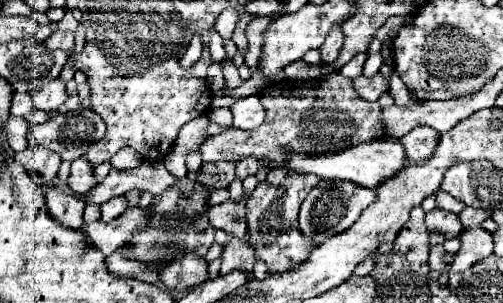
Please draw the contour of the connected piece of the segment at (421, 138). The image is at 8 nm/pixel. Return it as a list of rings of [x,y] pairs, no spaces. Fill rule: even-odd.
[[[417,126],[413,132],[407,132],[401,138],[401,144],[411,162],[423,164],[433,156],[439,138],[441,138],[441,134],[437,130],[433,130],[429,126]]]

